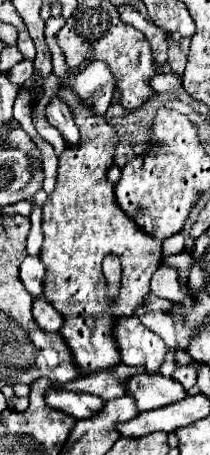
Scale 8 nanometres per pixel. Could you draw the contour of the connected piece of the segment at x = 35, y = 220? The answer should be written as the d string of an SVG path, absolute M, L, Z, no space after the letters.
M33 205L31 211L31 231L27 237L27 253L29 255L37 255L39 247L41 247L41 239L43 239L43 231L41 231L41 209L37 205Z

